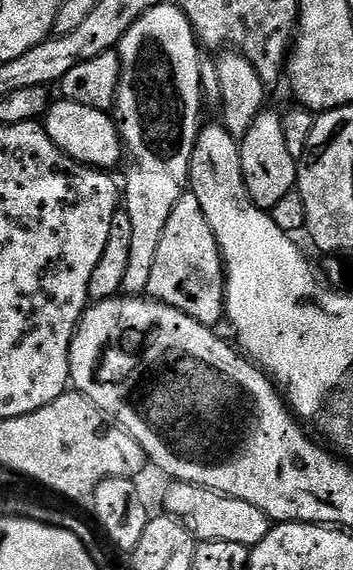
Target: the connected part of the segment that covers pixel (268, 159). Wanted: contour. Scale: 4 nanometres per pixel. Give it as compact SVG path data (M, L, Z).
M266 108L261 115L251 124L251 128L240 139L241 171L247 192L251 200L261 210L272 211L275 204L279 204L282 196L287 196L297 184L298 159L293 158L289 146L285 143L285 126L277 114L272 114L272 109Z

